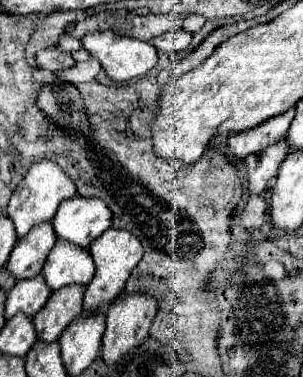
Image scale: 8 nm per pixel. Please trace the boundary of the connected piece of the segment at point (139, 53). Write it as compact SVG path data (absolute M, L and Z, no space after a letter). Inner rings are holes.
M117 32L85 34L81 42L115 82L143 76L157 64L157 50L151 42L119 36Z

